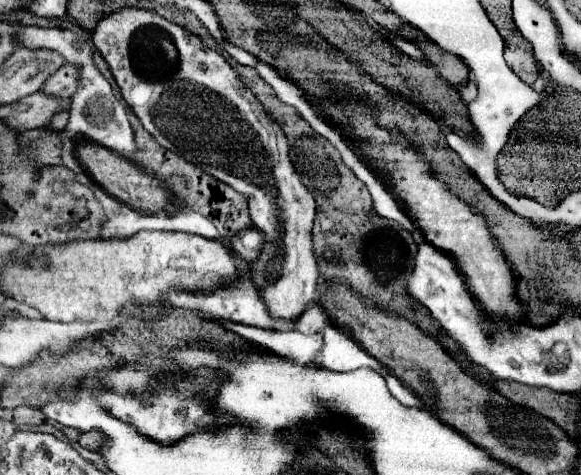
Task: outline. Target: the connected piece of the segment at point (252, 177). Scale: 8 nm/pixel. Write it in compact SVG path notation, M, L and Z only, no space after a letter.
M123 7L109 13L95 27L93 43L111 67L123 99L129 103L143 127L155 137L155 141L215 179L231 185L237 193L249 199L249 215L253 225L265 233L265 245L259 259L251 265L251 277L273 317L297 319L297 315L313 303L319 279L311 249L315 199L301 183L301 177L289 159L289 145L281 125L271 121L259 99L243 85L237 71L221 53L205 47L199 35L167 21L157 13L139 7Z

